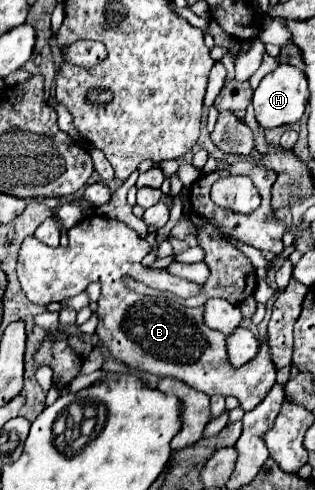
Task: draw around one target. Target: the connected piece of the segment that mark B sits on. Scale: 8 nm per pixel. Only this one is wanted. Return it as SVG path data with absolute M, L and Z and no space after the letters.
M90 215L68 231L68 247L64 249L46 247L36 237L24 239L16 269L22 291L36 305L74 297L82 293L90 281L98 281L102 285L102 293L96 311L100 319L96 335L116 361L130 369L154 373L158 377L180 379L208 395L234 395L244 411L254 409L276 381L276 367L272 365L268 341L260 345L260 353L250 363L236 369L228 363L224 335L204 325L204 305L194 309L158 307L154 297L126 291L122 277L132 275L134 279L172 295L200 293L198 283L176 277L166 269L142 265L142 257L146 257L146 253L150 253L150 245L142 241L132 227L118 219Z

